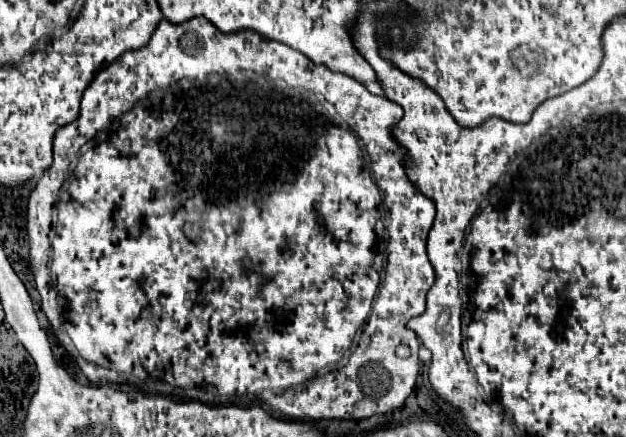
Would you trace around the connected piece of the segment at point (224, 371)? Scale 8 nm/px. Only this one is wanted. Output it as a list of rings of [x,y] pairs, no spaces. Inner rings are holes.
[[[195,17],[183,25],[161,21],[145,47],[123,53],[109,67],[95,75],[83,93],[79,119],[71,125],[65,125],[55,135],[53,163],[37,181],[29,197],[29,265],[35,275],[35,287],[41,295],[41,309],[47,315],[61,345],[71,356],[74,354],[73,349],[79,349],[79,357],[83,357],[87,365],[107,369],[107,377],[111,377],[111,381],[117,385],[131,383],[147,395],[167,395],[209,405],[245,403],[247,397],[257,399],[261,395],[261,403],[293,419],[365,419],[377,413],[399,409],[411,395],[419,375],[419,339],[405,327],[405,323],[411,317],[423,313],[425,295],[435,283],[435,273],[425,251],[427,233],[435,217],[435,203],[413,189],[413,185],[407,181],[407,175],[403,173],[403,161],[399,161],[399,145],[391,141],[391,125],[401,117],[403,111],[397,103],[369,93],[365,85],[357,83],[349,75],[331,71],[325,65],[317,65],[303,53],[261,37],[251,29],[243,29],[239,33],[219,33],[219,29],[215,29],[215,25],[211,25],[205,17]],[[347,127],[361,139],[367,155],[371,157],[371,173],[357,137]],[[185,159],[189,159],[189,165],[203,165],[203,173],[209,185],[207,193],[201,187],[189,185],[189,175],[181,171],[181,163]],[[375,183],[379,185],[383,199]],[[261,189],[267,189],[269,195],[267,199],[257,201]],[[205,195],[213,195],[215,203],[207,203],[211,199],[205,199]],[[383,201],[391,217],[383,281],[397,281],[397,285],[379,285],[385,253],[375,249],[379,245],[375,225],[385,217],[385,211],[379,211],[383,209]],[[361,327],[363,331],[357,349],[349,355],[349,359],[345,359],[345,347],[353,343],[353,337]],[[401,343],[411,347],[411,355],[405,359],[397,357],[395,353]],[[265,393],[273,393],[277,397],[271,399],[265,397]]]

